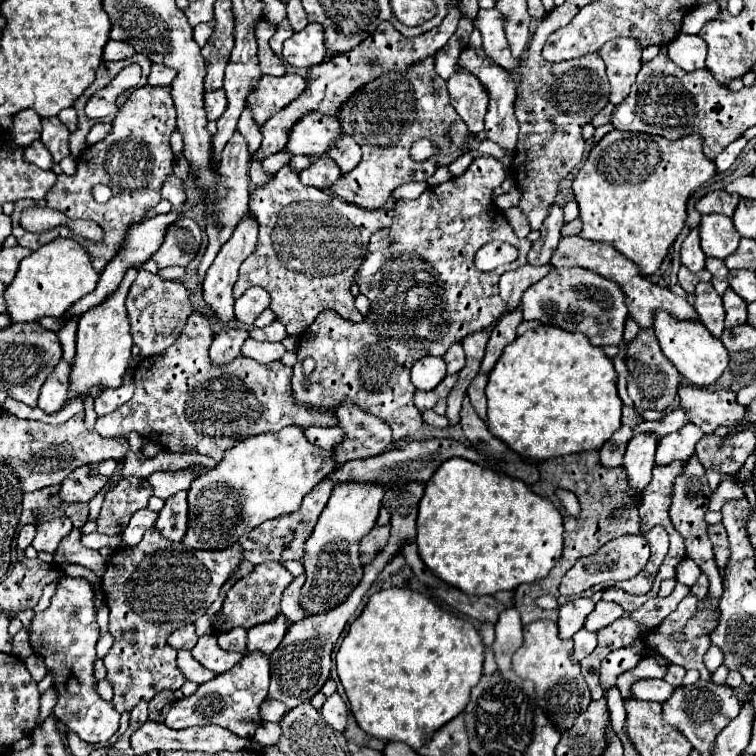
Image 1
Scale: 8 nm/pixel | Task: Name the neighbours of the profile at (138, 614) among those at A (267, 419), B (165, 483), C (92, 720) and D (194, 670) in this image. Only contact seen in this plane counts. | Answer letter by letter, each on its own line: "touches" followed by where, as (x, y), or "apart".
A: apart
B: apart
C: touches (115, 708)
D: touches (179, 667)

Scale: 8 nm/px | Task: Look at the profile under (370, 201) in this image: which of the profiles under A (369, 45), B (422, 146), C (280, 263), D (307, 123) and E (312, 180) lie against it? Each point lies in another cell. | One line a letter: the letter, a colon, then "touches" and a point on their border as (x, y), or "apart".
A: touches (379, 77)
B: touches (427, 158)
C: touches (355, 204)
D: touches (340, 124)
E: touches (334, 182)

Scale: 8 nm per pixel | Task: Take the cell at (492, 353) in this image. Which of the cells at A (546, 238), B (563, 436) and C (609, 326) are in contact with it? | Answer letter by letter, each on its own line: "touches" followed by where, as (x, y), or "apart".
A: apart
B: touches (501, 354)
C: touches (521, 314)

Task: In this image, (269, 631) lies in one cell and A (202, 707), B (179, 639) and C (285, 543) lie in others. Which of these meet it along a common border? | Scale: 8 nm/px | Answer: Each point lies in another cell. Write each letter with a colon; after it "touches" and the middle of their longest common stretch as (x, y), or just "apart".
A: touches (258, 652)
B: apart
C: apart

